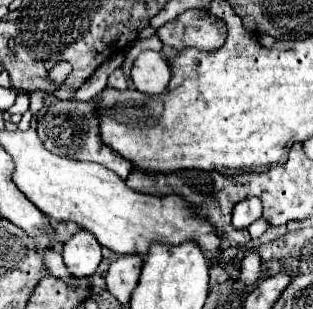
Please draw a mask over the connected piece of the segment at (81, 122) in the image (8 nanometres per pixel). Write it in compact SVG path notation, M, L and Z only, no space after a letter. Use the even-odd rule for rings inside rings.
M61 100L53 106L43 106L37 114L37 134L43 140L45 148L55 152L57 156L67 158L91 158L91 162L103 164L105 168L117 172L123 180L127 180L131 172L131 164L121 158L119 154L113 154L107 146L101 146L101 140L97 138L97 114L93 110L93 100L89 102L73 102L73 100Z

